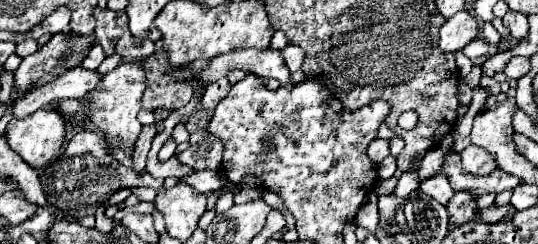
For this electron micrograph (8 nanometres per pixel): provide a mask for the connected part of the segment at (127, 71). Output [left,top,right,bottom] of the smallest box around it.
[80,62,146,150]

